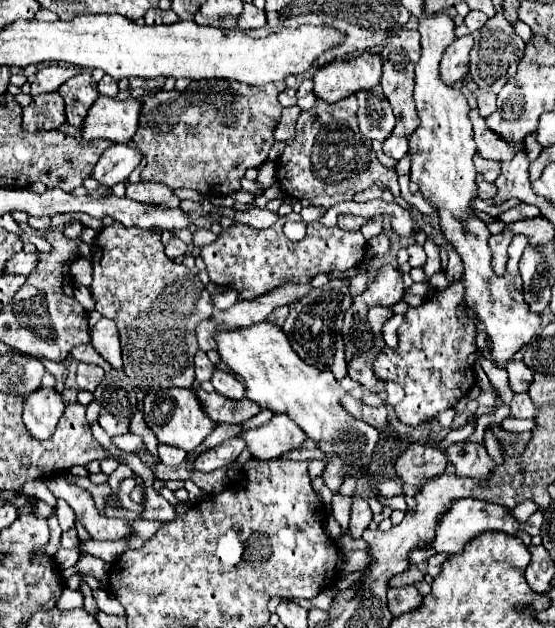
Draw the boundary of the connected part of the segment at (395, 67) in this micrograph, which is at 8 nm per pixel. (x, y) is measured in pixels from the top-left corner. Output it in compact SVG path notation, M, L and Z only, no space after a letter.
M400 29L396 35L386 39L380 55L384 59L384 71L382 71L380 85L396 115L396 127L392 133L398 137L410 137L410 131L418 127L418 113L414 107L412 89L414 89L414 65L420 59L420 33L416 29Z

